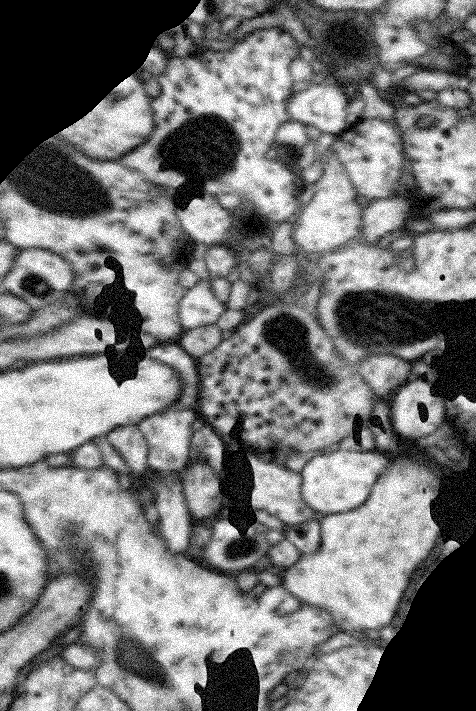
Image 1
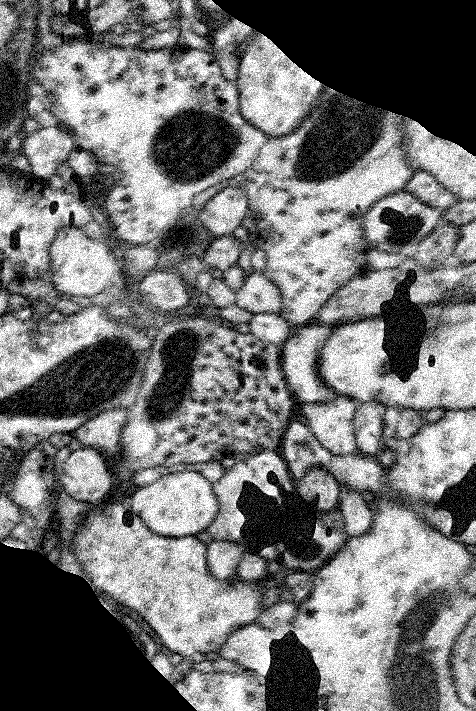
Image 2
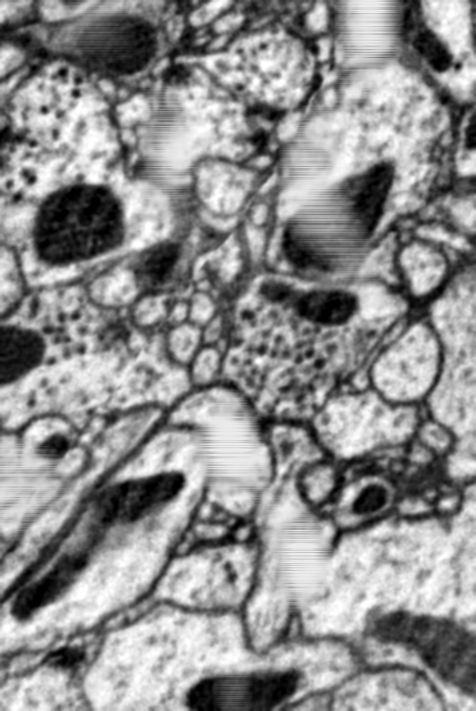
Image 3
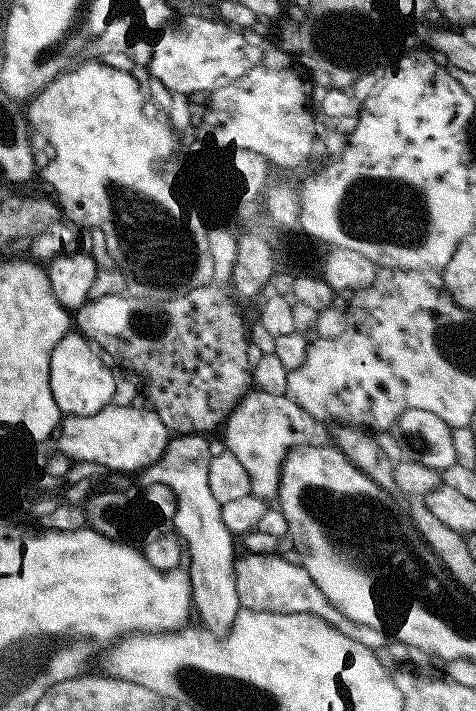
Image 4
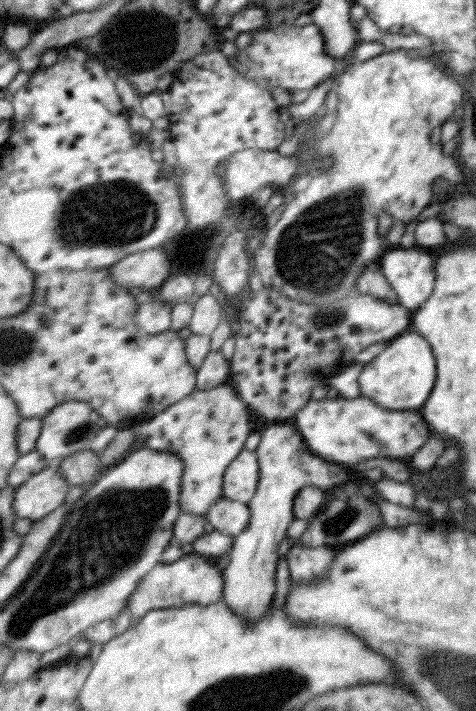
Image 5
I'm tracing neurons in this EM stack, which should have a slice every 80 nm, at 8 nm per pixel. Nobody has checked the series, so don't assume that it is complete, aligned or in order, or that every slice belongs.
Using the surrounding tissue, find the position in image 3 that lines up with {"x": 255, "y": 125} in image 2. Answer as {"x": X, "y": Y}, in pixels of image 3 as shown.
{"x": 16, "y": 274}

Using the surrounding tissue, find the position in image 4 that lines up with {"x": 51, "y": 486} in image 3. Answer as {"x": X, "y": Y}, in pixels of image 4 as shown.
{"x": 439, "y": 504}

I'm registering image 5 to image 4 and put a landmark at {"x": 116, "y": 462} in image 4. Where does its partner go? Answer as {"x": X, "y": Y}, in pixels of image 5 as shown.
{"x": 355, "y": 457}

